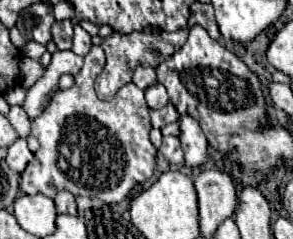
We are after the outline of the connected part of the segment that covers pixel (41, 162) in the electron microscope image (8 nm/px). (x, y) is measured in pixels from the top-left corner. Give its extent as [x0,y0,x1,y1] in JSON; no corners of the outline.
[21,47,157,203]

